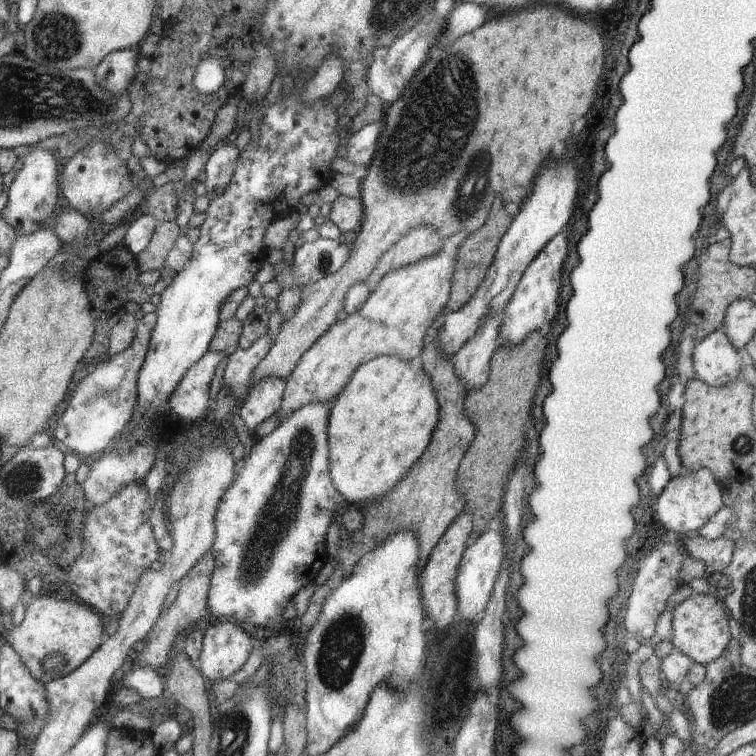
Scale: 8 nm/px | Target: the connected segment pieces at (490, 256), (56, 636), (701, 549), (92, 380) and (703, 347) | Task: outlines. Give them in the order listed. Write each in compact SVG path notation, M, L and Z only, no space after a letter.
M495 198L485 223L475 233L465 237L465 240L460 244L460 260L458 260L456 272L451 278L451 291L449 301L445 306L446 312L460 310L474 296L479 284L483 281L487 270L495 259L501 238L513 220L513 211L514 209L504 204L500 198Z
M38 597L25 608L24 620L8 628L3 640L14 649L33 677L44 684L62 678L82 666L103 643L103 628L100 617L91 607L76 598L74 601L57 601Z
M696 535L684 538L684 548L689 556L704 562L706 576L714 573L722 574L733 557L733 552L739 543L720 537L707 540L706 537Z
M156 313L145 314L137 322L137 332L132 344L124 352L114 356L104 353L95 361L94 370L76 386L71 398L64 402L64 413L53 424L52 432L57 445L69 452L74 450L74 453L92 456L96 452L102 452L108 442L125 429L135 409L138 373L144 364L156 320Z
M724 330L714 331L698 341L693 348L695 378L719 387L741 374L743 358L732 346Z

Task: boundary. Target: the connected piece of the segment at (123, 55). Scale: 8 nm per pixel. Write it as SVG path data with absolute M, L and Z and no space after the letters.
M135 47L110 52L93 70L96 84L110 94L126 92L138 73L139 56L139 49Z

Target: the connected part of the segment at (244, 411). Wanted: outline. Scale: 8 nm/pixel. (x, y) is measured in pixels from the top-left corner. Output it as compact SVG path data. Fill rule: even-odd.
M283 378L260 380L247 392L246 400L240 404L238 414L245 422L250 435L256 430L258 424L270 418L281 407L285 380Z

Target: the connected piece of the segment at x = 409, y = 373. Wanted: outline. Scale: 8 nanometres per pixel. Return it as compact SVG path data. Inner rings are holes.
M382 355L365 362L362 366L356 369L356 372L351 376L348 384L343 388L332 405L330 406L328 415L328 430L327 439L329 446L329 473L336 490L343 496L345 504L359 505L366 501L375 501L377 498L388 494L401 479L408 474L408 471L419 461L419 458L425 453L429 445L432 431L438 422L439 404L436 400L435 391L429 376L421 369L414 371L410 366L410 361L405 361L396 355Z

